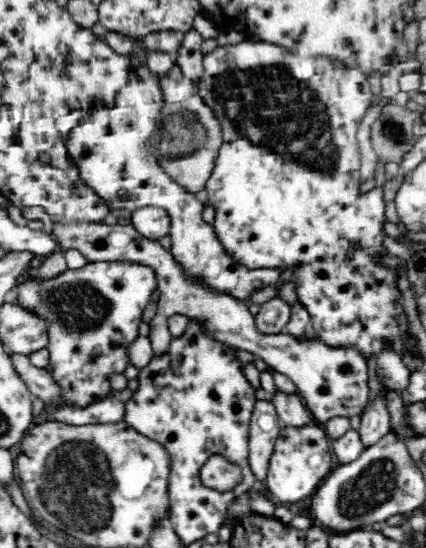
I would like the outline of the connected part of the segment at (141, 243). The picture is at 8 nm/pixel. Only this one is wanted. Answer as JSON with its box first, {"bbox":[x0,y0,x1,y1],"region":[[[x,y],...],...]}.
{"bbox":[49,220,370,425],"region":[[[76,220],[73,222],[52,222],[49,234],[59,249],[66,251],[76,249],[88,262],[129,261],[147,265],[154,270],[160,297],[158,313],[150,321],[151,348],[155,357],[162,357],[171,343],[171,333],[167,319],[171,315],[183,315],[189,321],[197,321],[201,332],[220,345],[236,349],[244,349],[262,357],[270,368],[290,378],[296,385],[297,394],[307,408],[310,416],[319,425],[326,424],[334,417],[350,419],[362,415],[369,405],[370,389],[368,363],[366,356],[358,352],[354,346],[332,347],[326,344],[318,334],[309,338],[298,338],[292,334],[280,332],[264,335],[257,331],[254,318],[247,303],[228,293],[210,288],[210,285],[196,276],[186,274],[182,264],[174,259],[174,254],[166,250],[157,241],[146,239],[131,224],[108,224],[102,221]]]}

